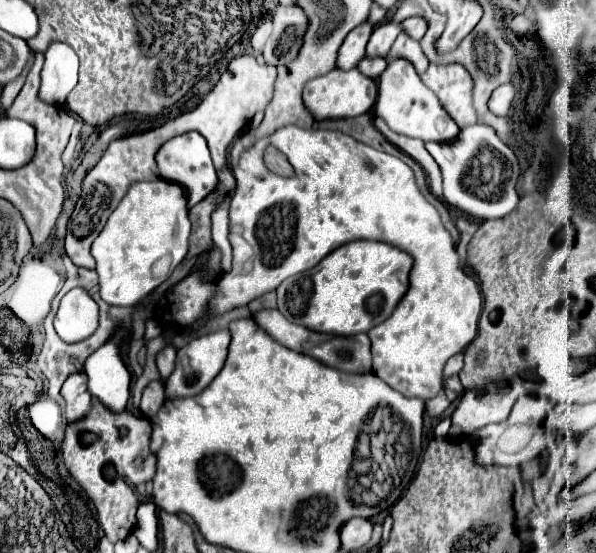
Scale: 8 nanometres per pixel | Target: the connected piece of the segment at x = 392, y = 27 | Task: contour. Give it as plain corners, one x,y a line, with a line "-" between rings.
380,23
374,27
374,35
370,37
370,45
366,47
366,55
388,55
396,37
402,31
402,23

